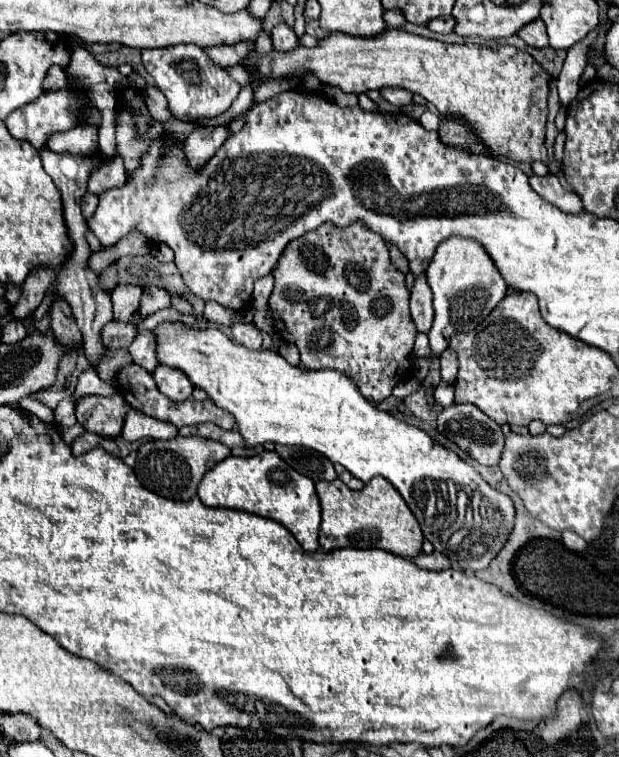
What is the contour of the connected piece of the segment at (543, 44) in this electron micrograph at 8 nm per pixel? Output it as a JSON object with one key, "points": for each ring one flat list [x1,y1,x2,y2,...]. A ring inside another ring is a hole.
{"points":[[535,19,535,21,527,23,517,35,531,47,537,47,537,49,547,49,549,47,549,39,547,39,547,33,545,33,545,23,541,19]]}

